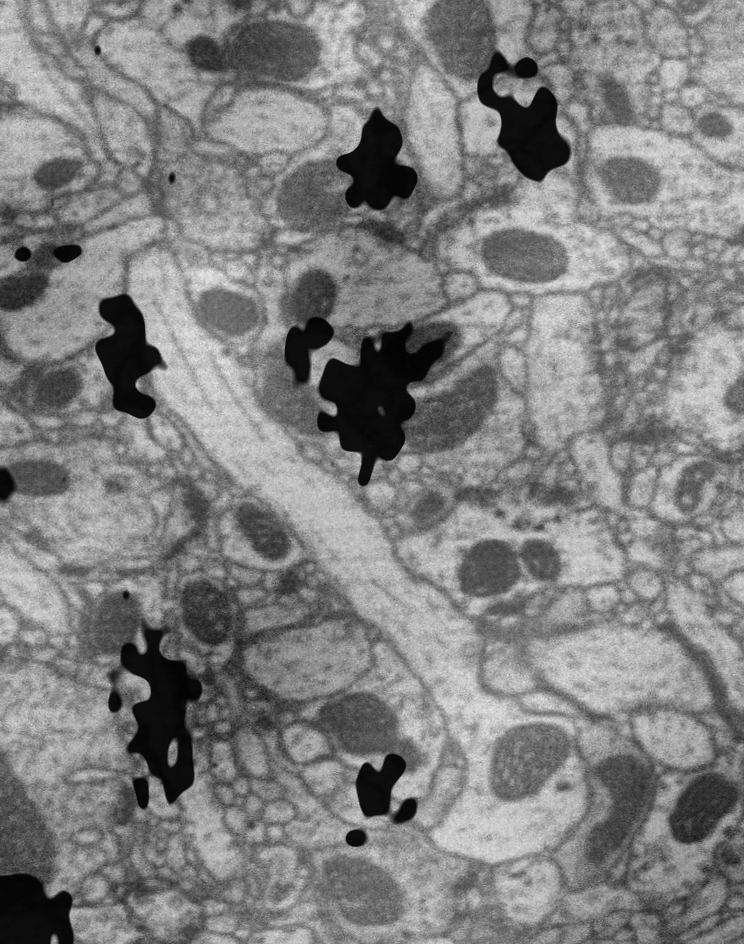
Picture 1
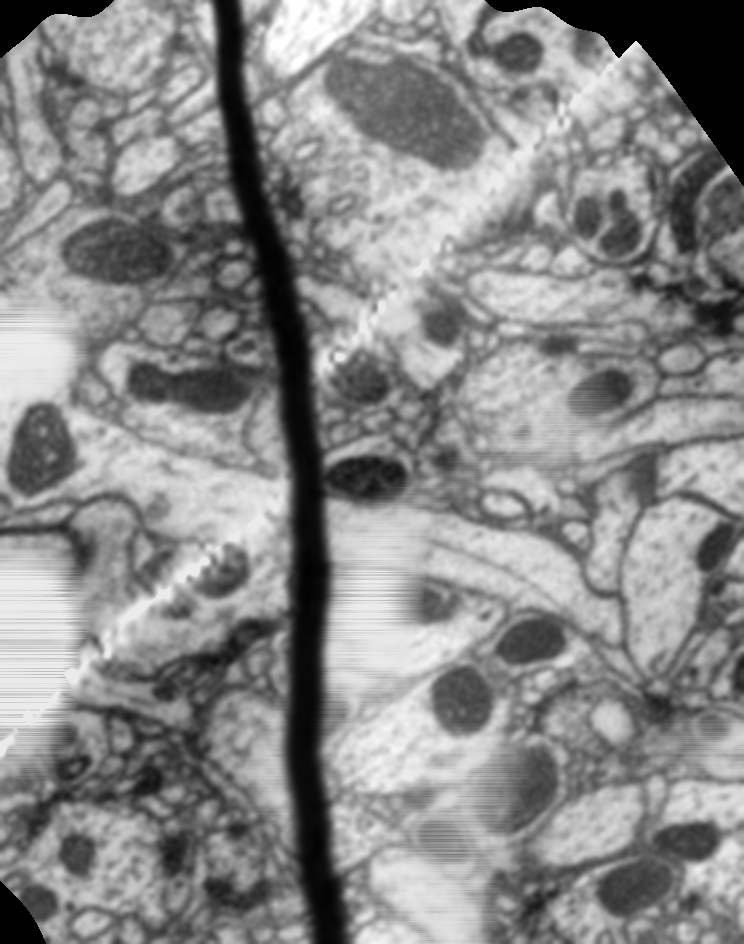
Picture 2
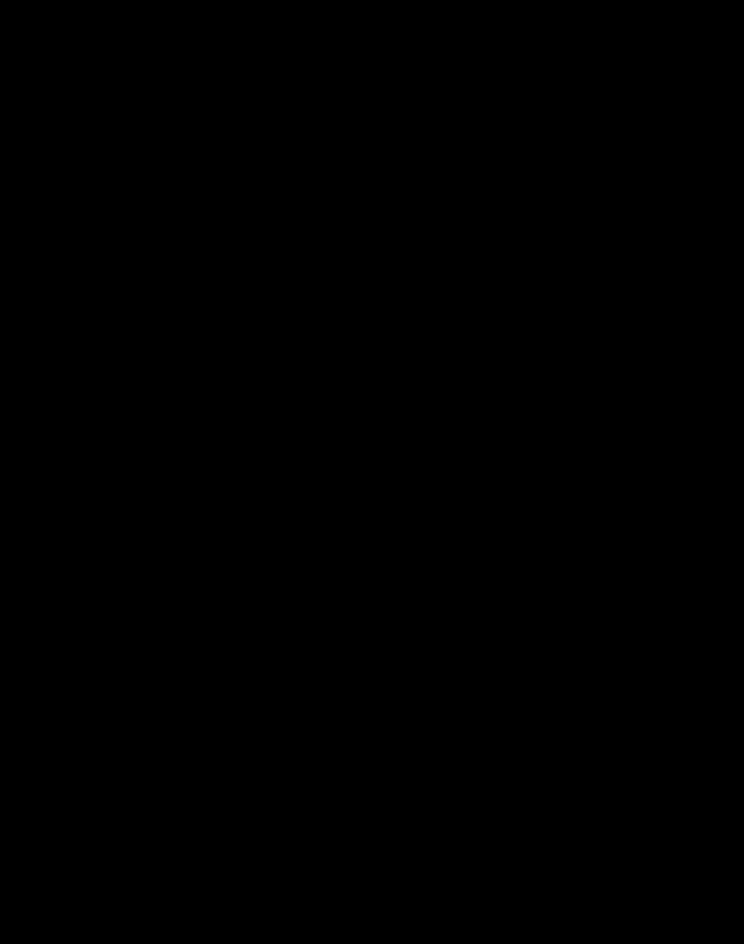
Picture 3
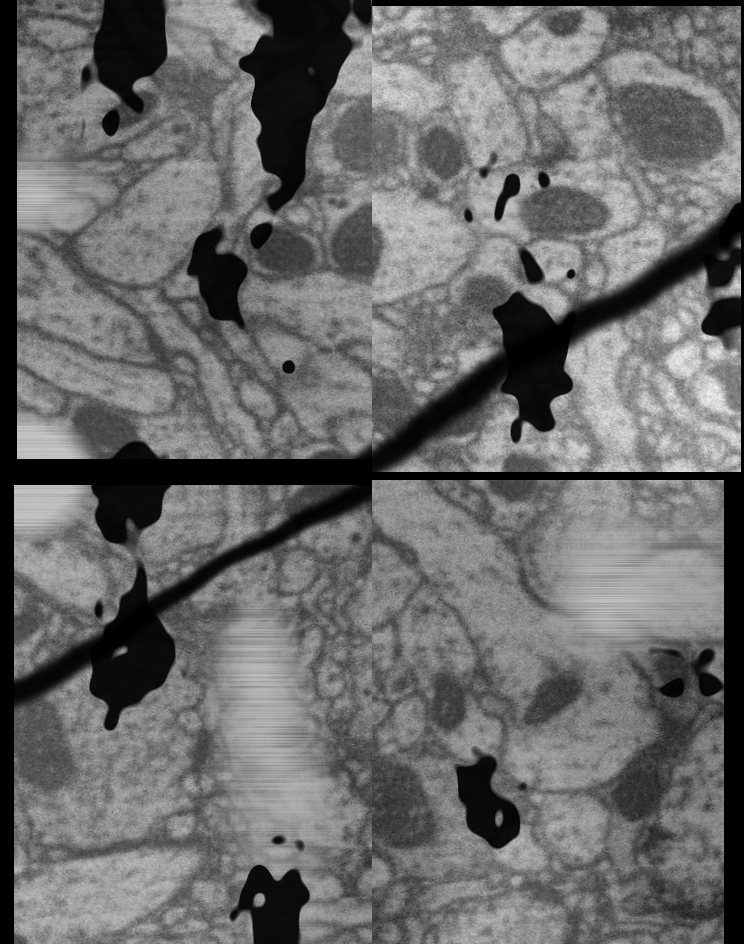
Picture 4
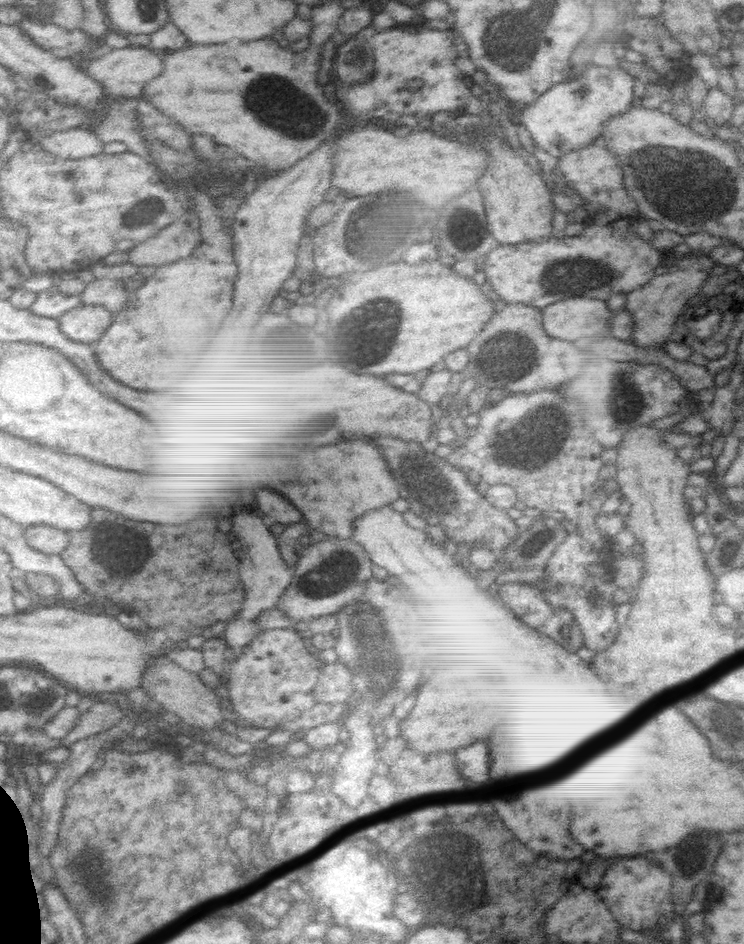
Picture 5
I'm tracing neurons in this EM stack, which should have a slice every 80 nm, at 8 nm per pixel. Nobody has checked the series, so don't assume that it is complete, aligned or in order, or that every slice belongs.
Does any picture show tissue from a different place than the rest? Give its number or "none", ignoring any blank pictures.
none

